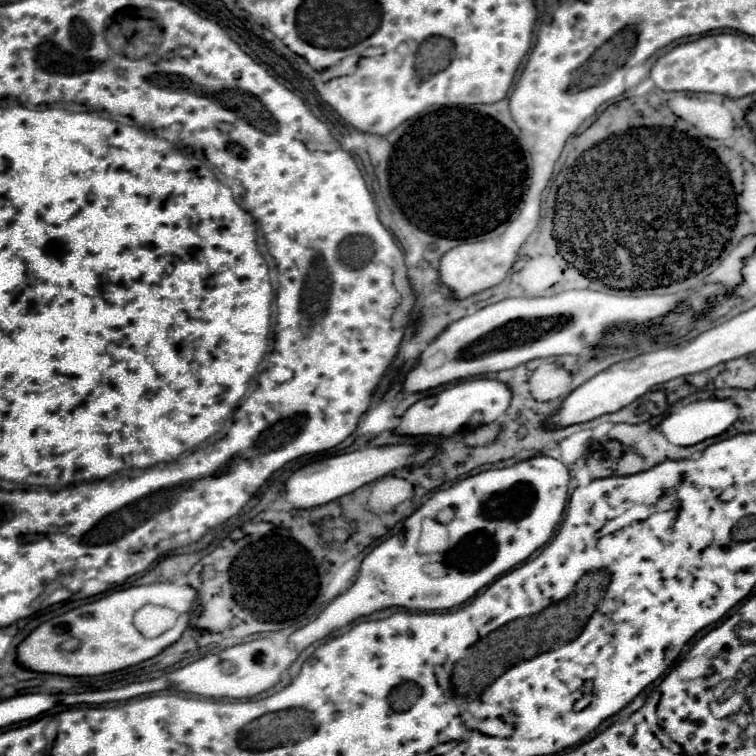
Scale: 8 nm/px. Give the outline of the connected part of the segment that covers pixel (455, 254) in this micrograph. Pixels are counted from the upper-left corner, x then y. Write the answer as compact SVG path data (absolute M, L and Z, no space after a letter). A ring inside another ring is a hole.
M522 212L498 240L464 242L464 244L448 250L440 260L440 282L452 292L452 298L464 300L468 296L480 294L480 292L500 284L508 276L510 268L514 266L518 250L526 242L526 238L532 234L532 230L536 228L536 222L538 222L536 214Z

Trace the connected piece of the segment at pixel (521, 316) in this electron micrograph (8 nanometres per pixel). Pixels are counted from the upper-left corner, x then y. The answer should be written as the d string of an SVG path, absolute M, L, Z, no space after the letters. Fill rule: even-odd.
M570 290L562 292L550 298L506 298L502 302L484 306L476 314L464 316L456 322L452 322L440 336L436 336L426 350L420 354L420 360L416 366L406 374L402 382L402 392L428 392L432 388L438 388L442 384L450 384L456 380L476 378L488 372L498 372L506 368L514 368L520 364L526 364L534 358L548 358L548 356L590 356L592 346L602 338L604 328L612 326L652 326L658 324L664 314L676 306L676 302L682 300L684 294L668 294L668 296L610 296L604 292L592 292L592 290Z

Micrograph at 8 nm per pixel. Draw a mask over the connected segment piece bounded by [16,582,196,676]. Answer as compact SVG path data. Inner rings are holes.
M162 582L162 584L148 584L148 586L132 586L126 590L118 590L118 592L110 592L90 604L82 604L70 612L64 612L56 618L50 618L46 622L42 622L38 628L34 628L16 648L16 658L20 662L22 668L32 670L32 672L48 672L48 674L62 674L62 676L100 676L106 672L116 672L134 664L140 664L156 654L160 654L164 648L168 648L170 644L174 644L182 632L186 630L188 624L188 612L180 612L180 610L190 610L190 606L196 600L196 592L190 586L176 586L170 582ZM146 604L158 604L158 606L166 606L172 608L176 612L180 612L178 622L172 630L164 632L158 638L144 638L132 624L132 616L136 614L136 610L140 610Z

